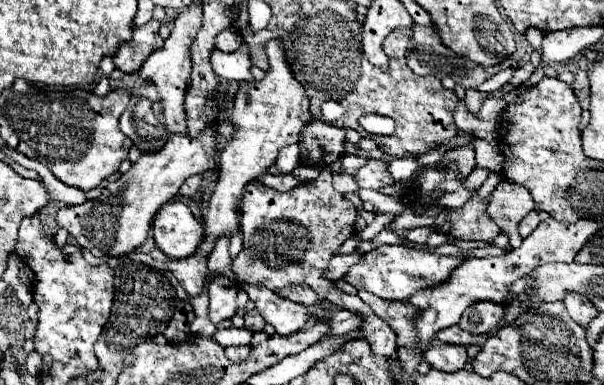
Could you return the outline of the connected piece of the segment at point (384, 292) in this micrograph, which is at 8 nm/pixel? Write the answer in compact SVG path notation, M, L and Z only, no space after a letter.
M379 246L373 252L363 254L361 262L349 268L345 274L345 280L353 284L357 290L367 290L379 298L385 300L407 300L415 292L435 288L451 278L451 272L457 270L465 260L471 256L459 254L459 256L433 256L423 250L413 250L407 246Z

